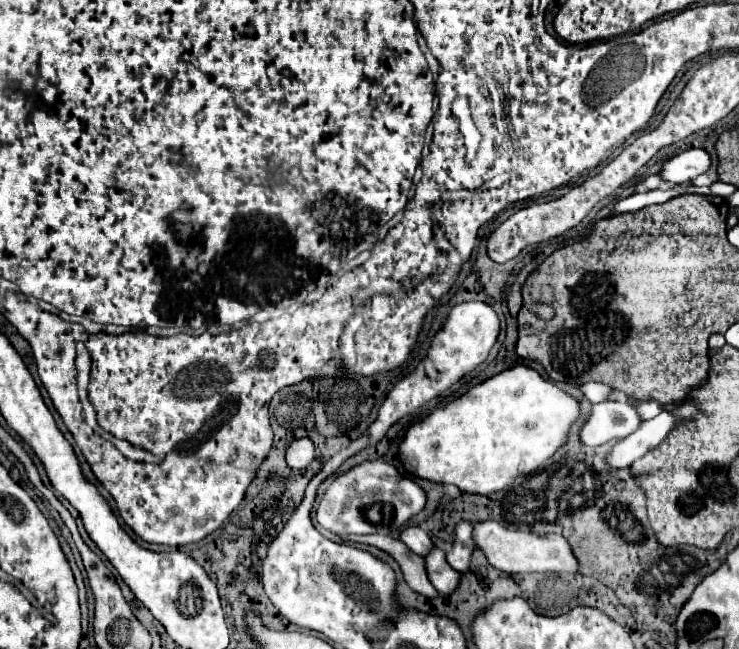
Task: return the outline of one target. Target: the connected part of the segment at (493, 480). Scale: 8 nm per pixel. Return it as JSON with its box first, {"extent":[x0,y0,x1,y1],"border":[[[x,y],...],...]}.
{"extent":[399,365,581,495],"border":[[[515,365],[491,379],[475,385],[471,391],[451,401],[447,407],[435,409],[423,421],[409,427],[403,443],[399,445],[401,463],[405,469],[421,479],[435,483],[457,485],[463,493],[489,495],[505,489],[513,479],[529,475],[543,467],[543,461],[551,459],[559,451],[571,433],[571,425],[579,419],[581,405],[575,397],[543,379],[535,369],[527,365]]]}

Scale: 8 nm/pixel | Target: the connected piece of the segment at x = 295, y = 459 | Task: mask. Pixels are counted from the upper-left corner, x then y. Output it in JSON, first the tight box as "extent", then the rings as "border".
{"extent":[287,437,315,469],"border":[[[309,437],[295,439],[287,447],[287,465],[291,469],[305,469],[315,459],[315,445]]]}

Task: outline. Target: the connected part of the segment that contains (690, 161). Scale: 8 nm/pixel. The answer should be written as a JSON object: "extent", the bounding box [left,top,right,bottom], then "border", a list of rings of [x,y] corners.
{"extent":[661,149,713,185],"border":[[[687,149],[663,165],[661,177],[665,181],[687,185],[691,183],[691,179],[699,177],[701,173],[707,173],[711,163],[713,159],[705,149]]]}

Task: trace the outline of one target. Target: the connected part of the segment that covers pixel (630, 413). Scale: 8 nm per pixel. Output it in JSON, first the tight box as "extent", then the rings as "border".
{"extent":[581,401,641,447],"border":[[[605,401],[593,405],[591,415],[587,417],[585,425],[581,427],[581,441],[589,447],[603,445],[605,441],[621,439],[633,433],[637,425],[641,425],[641,415],[637,413],[637,407],[629,401]]]}

